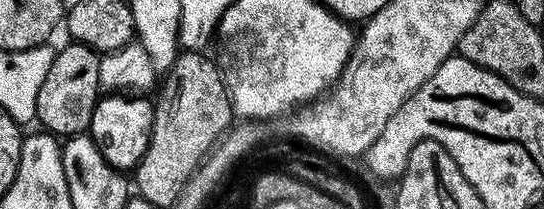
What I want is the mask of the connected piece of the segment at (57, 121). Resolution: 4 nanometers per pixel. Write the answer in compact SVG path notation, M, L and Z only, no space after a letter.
M67 42L63 51L59 50L52 61L52 69L48 69L48 77L44 77L44 85L40 85L40 93L36 97L36 119L43 123L45 130L55 137L69 137L89 132L92 113L100 98L100 55L83 43Z

